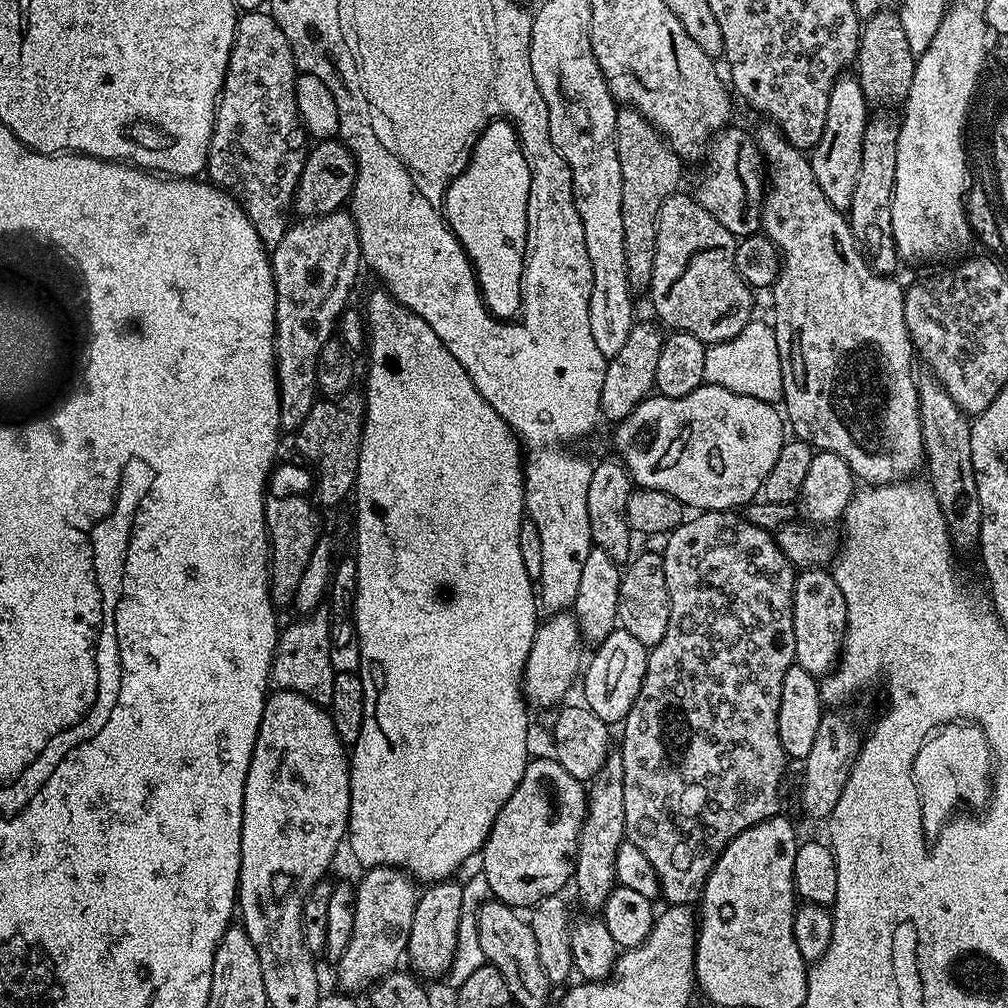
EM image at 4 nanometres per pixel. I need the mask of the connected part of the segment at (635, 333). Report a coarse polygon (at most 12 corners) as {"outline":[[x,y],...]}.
{"outline":[[633,323],[607,357],[600,415],[625,420],[653,395],[665,333]]}

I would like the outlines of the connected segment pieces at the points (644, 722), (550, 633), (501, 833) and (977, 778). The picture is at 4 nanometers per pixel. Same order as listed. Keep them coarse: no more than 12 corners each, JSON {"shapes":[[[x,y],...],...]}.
{"shapes":[[[701,511],[622,721],[669,905],[777,815],[797,569]],[[572,614],[539,625],[523,695],[555,709],[582,672]],[[529,759],[482,849],[517,910],[576,871],[585,785]],[[953,722],[914,758],[925,837],[959,804],[983,809],[994,757],[983,728]]]}

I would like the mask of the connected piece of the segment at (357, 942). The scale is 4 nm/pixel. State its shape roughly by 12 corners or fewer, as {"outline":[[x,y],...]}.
{"outline":[[372,866],[355,885],[345,993],[371,989],[405,959],[418,888]]}

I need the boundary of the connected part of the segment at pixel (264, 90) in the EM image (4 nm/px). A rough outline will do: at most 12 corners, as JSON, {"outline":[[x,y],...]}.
{"outline":[[267,11],[243,13],[206,176],[271,250],[310,137]]}

